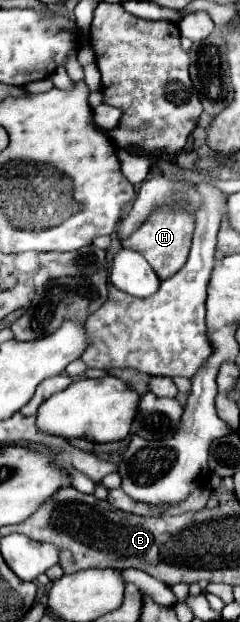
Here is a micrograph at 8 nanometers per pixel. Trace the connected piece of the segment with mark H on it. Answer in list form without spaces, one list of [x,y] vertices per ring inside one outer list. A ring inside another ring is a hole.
[[[160,208],[160,210],[154,210],[152,216],[128,240],[122,242],[122,246],[140,252],[148,260],[148,264],[154,268],[158,278],[166,280],[186,264],[190,244],[192,244],[192,234],[194,234],[192,214],[180,208]]]

